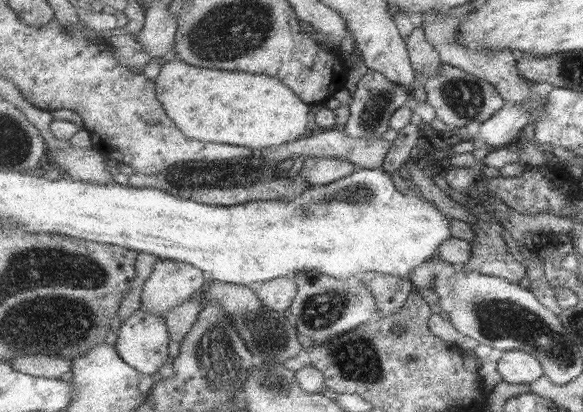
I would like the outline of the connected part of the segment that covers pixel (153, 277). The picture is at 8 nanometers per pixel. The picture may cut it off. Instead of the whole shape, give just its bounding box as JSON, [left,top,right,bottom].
[141,260,208,316]

